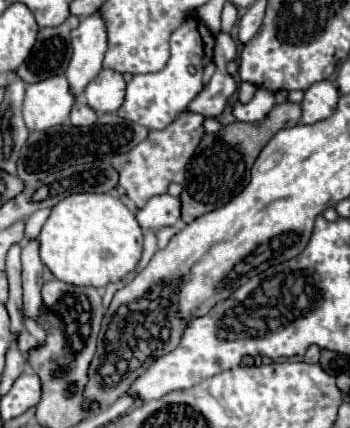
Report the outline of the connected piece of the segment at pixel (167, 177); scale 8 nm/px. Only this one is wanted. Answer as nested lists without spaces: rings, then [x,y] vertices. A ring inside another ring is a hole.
[[[184,112],[180,114],[168,128],[164,130],[150,130],[148,138],[136,148],[132,148],[126,154],[120,154],[112,160],[112,166],[120,174],[120,186],[126,190],[126,196],[136,204],[136,208],[144,208],[144,204],[156,196],[164,194],[170,182],[184,182],[186,176],[186,164],[192,158],[196,146],[200,144],[204,130],[204,116]]]

